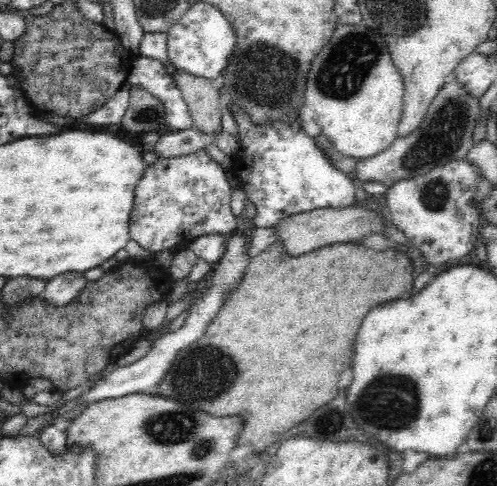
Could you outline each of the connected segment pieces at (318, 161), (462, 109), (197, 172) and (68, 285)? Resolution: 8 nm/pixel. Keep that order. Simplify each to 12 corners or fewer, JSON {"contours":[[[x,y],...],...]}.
{"contours":[[[233,112],[234,176],[258,228],[357,203],[354,183],[290,122]],[[453,75],[419,127],[356,164],[386,187],[467,156],[480,98]],[[205,150],[159,158],[131,240],[154,257],[233,234],[233,187]],[[66,272],[47,280],[41,296],[61,307],[80,296],[89,280]]]}

